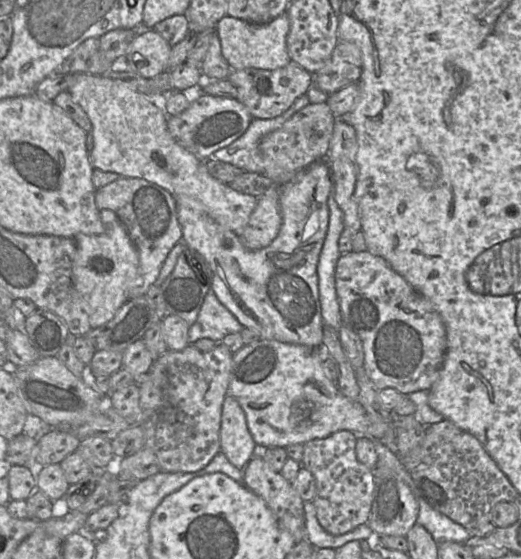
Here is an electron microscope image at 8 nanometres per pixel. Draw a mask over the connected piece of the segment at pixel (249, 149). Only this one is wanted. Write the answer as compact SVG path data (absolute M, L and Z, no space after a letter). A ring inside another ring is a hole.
M300 96L282 115L271 119L253 119L246 132L227 147L217 150L212 157L229 163L243 172L263 174L264 161L259 149L261 139L279 129L296 112L310 104L308 96Z

